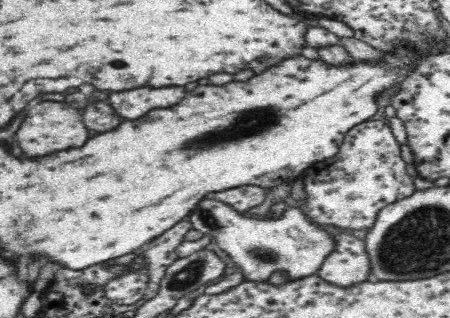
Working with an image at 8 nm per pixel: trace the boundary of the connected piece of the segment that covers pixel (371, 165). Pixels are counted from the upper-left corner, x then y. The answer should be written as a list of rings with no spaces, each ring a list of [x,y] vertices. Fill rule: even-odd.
[[[366,120],[351,128],[335,156],[303,170],[299,177],[303,179],[306,198],[297,200],[297,208],[317,227],[369,230],[383,208],[413,196],[417,190],[414,177],[407,172],[408,163],[402,157],[400,145],[381,120]]]

